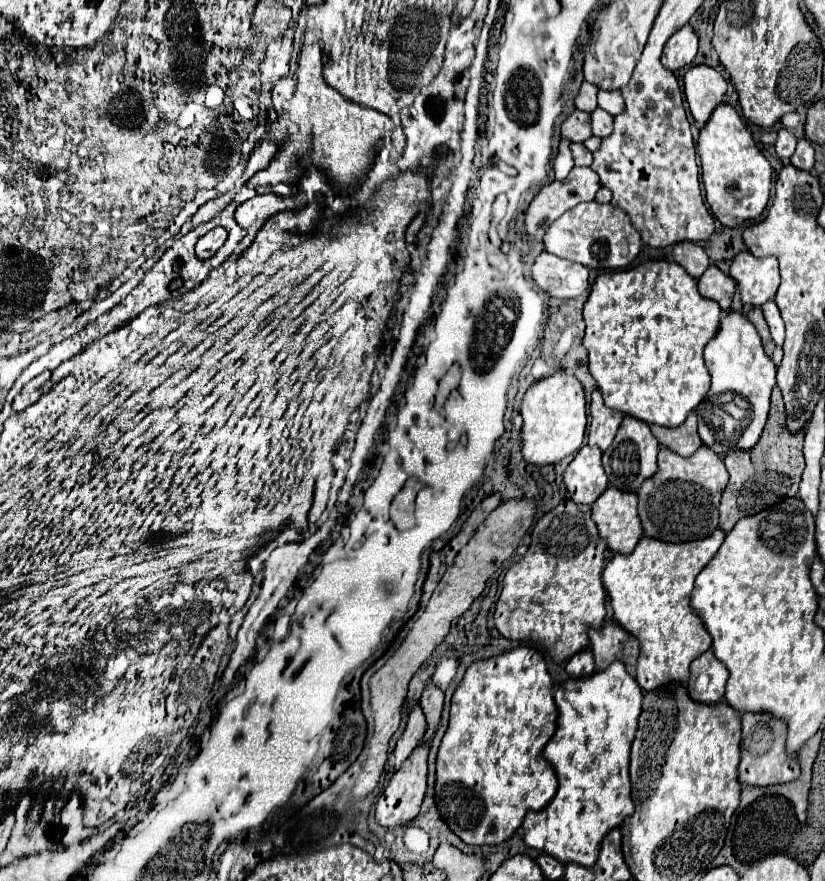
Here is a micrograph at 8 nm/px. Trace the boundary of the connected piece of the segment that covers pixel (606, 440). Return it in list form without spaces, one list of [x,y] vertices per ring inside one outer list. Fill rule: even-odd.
[[[595,390],[591,396],[591,426],[589,426],[589,446],[599,446],[607,450],[615,438],[615,432],[623,420],[623,414],[617,410],[609,410],[603,404],[601,392]]]

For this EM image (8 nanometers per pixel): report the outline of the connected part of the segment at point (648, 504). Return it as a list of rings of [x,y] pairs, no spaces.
[[[701,446],[693,456],[679,458],[669,448],[659,450],[659,470],[639,488],[639,518],[649,538],[663,542],[691,542],[717,530],[719,500],[727,486],[727,470],[719,456]]]

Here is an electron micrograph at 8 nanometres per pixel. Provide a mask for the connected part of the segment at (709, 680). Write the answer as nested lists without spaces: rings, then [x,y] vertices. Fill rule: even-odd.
[[[709,650],[693,660],[687,692],[693,700],[701,704],[717,704],[723,700],[727,678],[729,672],[725,670],[725,666],[721,666],[721,662],[717,662],[713,652]]]

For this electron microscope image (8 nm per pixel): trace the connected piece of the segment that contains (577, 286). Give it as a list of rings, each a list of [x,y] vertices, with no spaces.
[[[541,252],[533,264],[533,280],[555,298],[577,298],[589,286],[589,268]]]

